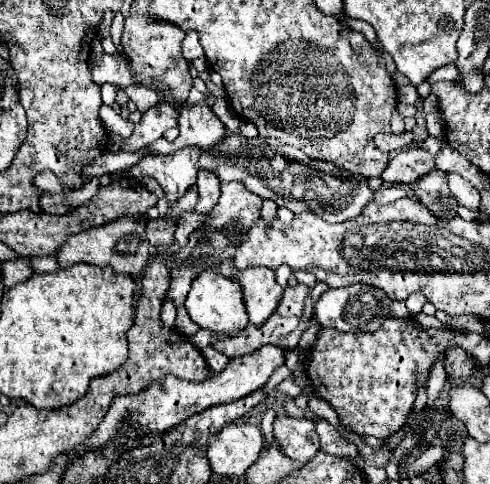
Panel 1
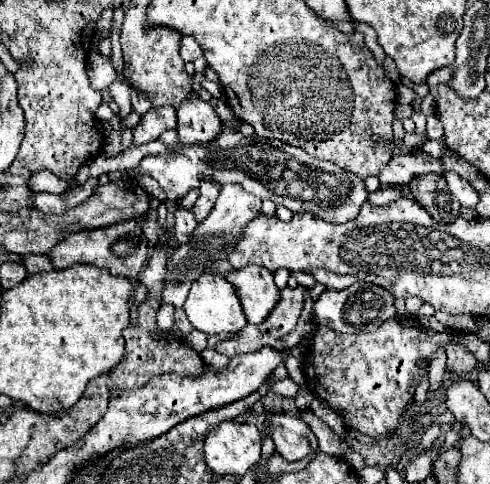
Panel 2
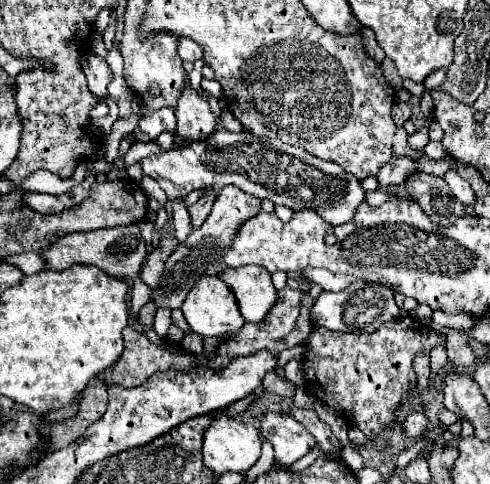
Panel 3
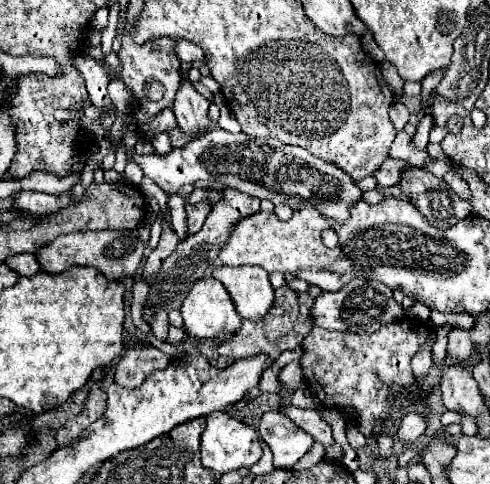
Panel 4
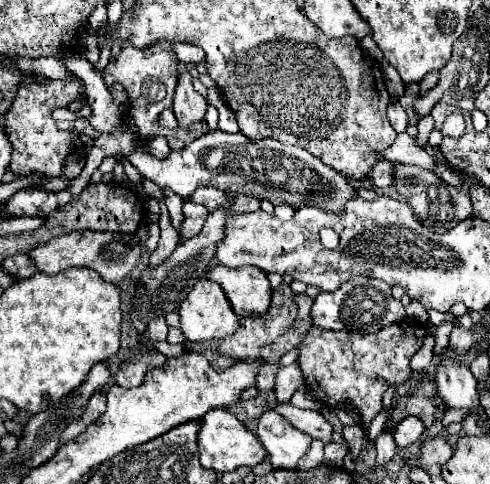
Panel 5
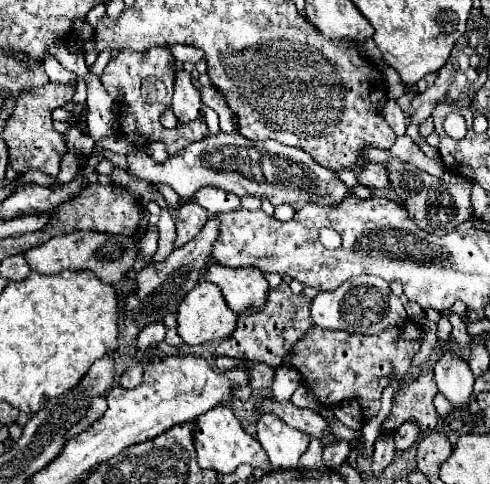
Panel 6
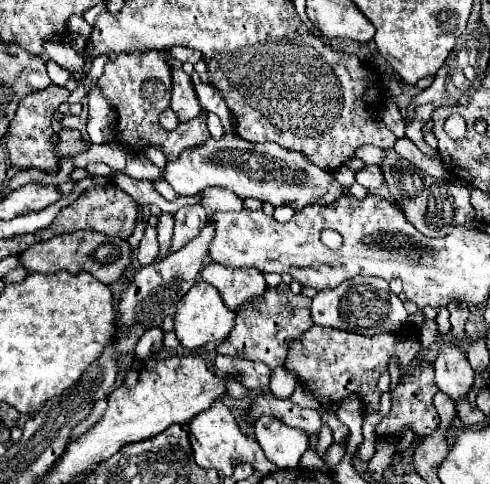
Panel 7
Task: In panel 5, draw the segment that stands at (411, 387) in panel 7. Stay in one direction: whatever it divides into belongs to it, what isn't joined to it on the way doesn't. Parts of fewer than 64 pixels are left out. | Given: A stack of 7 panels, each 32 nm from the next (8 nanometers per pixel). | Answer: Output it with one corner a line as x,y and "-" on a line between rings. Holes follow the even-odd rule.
422,382
416,388
410,390
408,396
398,398
398,406
392,412
392,418
396,422
400,422
404,416
414,414
418,418
422,418
422,422
426,424
426,428
432,426
434,422
434,404
432,404
432,396
436,394
436,384
434,382

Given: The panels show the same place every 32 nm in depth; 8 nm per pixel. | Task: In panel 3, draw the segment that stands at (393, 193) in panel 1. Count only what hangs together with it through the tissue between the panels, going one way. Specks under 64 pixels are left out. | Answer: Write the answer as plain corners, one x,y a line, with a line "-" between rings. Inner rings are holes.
374,190
374,192
368,192
366,202
368,202
368,204
384,204
384,202
388,202
388,200
392,200
392,198
396,198
396,194
384,192
384,190

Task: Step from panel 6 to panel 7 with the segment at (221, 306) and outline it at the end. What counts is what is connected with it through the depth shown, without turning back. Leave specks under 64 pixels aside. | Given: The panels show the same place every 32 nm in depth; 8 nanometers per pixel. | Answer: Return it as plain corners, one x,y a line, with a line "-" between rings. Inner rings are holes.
198,280
198,284
194,284
190,288
190,292
184,296
184,300
180,300
176,306
174,332
186,348
196,348
206,342
224,340
228,336
228,332
232,332
234,318
236,318
234,312
230,308
226,308
226,304
224,304
222,296
216,292
216,288
204,280

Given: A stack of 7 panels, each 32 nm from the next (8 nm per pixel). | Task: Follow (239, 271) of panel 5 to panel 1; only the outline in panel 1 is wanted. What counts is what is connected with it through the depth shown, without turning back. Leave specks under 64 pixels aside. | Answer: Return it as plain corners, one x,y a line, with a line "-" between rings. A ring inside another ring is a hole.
258,266
244,272
240,270
232,274
232,278
236,278
244,288
244,304
248,308
250,322
256,326
264,324
264,320
268,320
280,304
280,296
284,292
284,288
276,282
274,270

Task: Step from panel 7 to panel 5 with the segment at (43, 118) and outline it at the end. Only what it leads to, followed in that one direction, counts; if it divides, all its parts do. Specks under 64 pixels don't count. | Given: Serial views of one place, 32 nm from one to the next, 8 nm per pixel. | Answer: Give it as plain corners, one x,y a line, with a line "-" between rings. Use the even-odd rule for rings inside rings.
72,72
64,80
44,78
42,82
24,80
24,84
20,84
18,94
12,102
12,108
6,114
6,120
8,120
6,130
10,132
12,146
14,146
12,162
10,162
10,170
14,176
28,176
30,172
52,174
52,176
64,174
66,158
72,154
72,144
70,144
72,132
58,130
52,118
52,112
56,108
68,108
70,102
80,102
84,94
86,92
82,88
82,80

